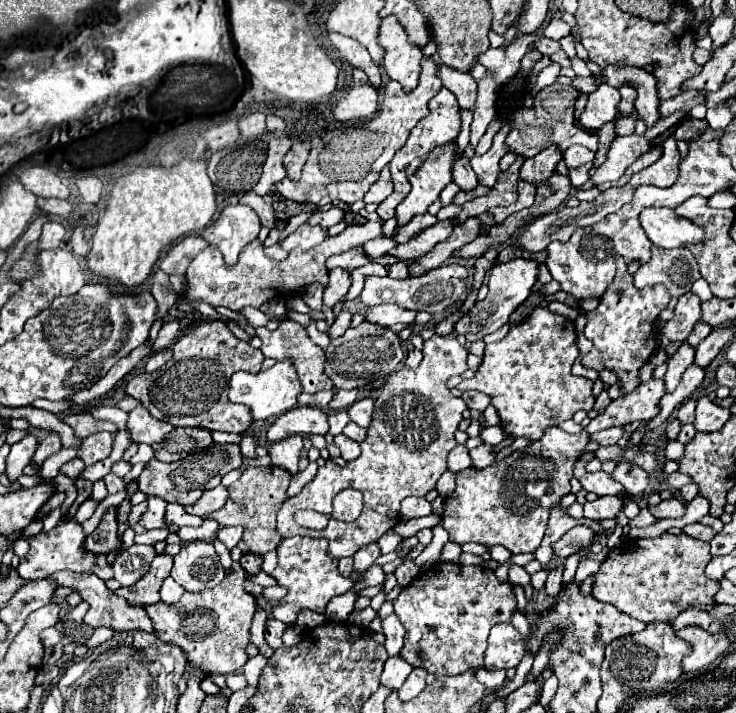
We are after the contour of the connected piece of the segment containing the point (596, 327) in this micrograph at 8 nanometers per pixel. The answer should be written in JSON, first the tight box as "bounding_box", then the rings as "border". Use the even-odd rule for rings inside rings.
{"bounding_box":[582,255,670,395],"border":[[[616,255],[616,265],[618,265],[616,277],[610,283],[606,295],[602,295],[600,305],[586,315],[588,323],[586,323],[584,335],[594,343],[594,347],[582,359],[582,363],[598,371],[604,367],[614,369],[618,373],[618,381],[622,383],[622,395],[624,395],[624,393],[630,393],[640,383],[638,369],[648,361],[654,349],[660,347],[656,321],[658,321],[658,313],[666,309],[670,295],[668,295],[668,289],[662,285],[636,289],[624,259],[618,255]]]}

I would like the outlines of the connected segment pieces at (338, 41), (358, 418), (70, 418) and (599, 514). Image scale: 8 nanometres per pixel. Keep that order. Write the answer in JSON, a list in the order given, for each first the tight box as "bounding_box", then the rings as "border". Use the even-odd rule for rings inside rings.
[{"bounding_box":[330,33,382,89],"border":[[[330,33],[330,41],[332,41],[332,45],[340,51],[340,55],[342,55],[346,61],[350,61],[352,67],[362,69],[362,71],[370,77],[372,85],[374,85],[376,89],[380,89],[382,71],[380,71],[380,67],[372,61],[370,53],[368,53],[358,41],[354,41],[354,39],[350,39],[350,37],[342,37],[340,33]]]},{"bounding_box":[348,399,374,427],"border":[[[360,399],[354,405],[348,407],[350,421],[354,421],[360,427],[368,427],[372,421],[372,409],[374,409],[374,399]]]},{"bounding_box":[64,413,118,439],"border":[[[90,413],[66,415],[64,421],[74,429],[76,437],[80,437],[80,439],[84,439],[84,437],[88,437],[88,435],[92,435],[92,433],[98,433],[98,431],[112,431],[112,433],[118,431],[114,423],[110,423],[110,421],[98,421],[98,419],[94,419]]]},{"bounding_box":[584,495,624,519],"border":[[[614,495],[614,497],[598,497],[596,501],[588,501],[584,505],[584,515],[586,519],[614,519],[620,511],[624,509],[624,499]]]}]

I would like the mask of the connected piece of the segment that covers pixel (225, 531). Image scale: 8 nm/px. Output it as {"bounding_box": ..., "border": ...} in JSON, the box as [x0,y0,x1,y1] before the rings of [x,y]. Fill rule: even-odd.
{"bounding_box":[216,527,242,549],"border":[[[222,527],[216,537],[228,547],[228,549],[234,549],[238,545],[238,541],[242,539],[242,527]]]}

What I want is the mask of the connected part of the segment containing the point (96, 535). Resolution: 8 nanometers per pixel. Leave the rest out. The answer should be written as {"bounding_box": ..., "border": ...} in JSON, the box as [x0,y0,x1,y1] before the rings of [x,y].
{"bounding_box":[86,507,122,555],"border":[[[110,507],[106,515],[102,517],[98,529],[86,537],[86,547],[88,551],[94,551],[98,555],[108,555],[112,551],[122,549],[122,539],[118,533],[118,523],[116,523],[117,507]]]}

